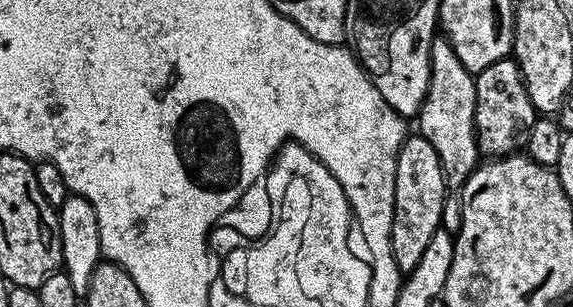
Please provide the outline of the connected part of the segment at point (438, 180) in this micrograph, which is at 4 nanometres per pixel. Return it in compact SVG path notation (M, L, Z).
M421 135L407 136L403 141L400 151L396 155L396 187L394 188L394 214L392 215L392 227L390 228L390 246L392 247L392 259L396 263L399 274L411 273L420 263L420 259L427 249L428 243L432 243L432 235L436 235L442 223L442 208L446 202L448 190L446 180L440 167L440 155Z

